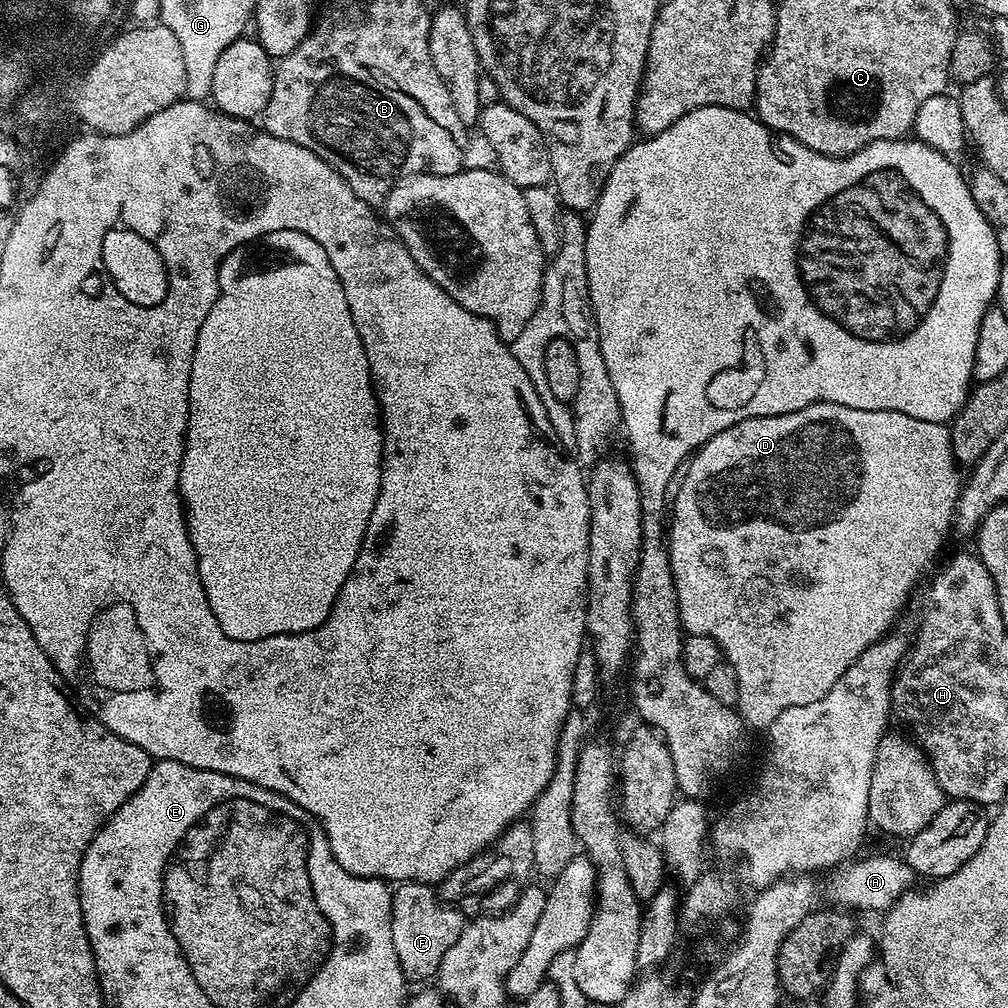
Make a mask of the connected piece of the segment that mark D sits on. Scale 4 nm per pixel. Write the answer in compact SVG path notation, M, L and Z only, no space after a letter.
M811 404L790 414L755 416L738 422L722 430L722 434L714 434L714 438L703 444L691 459L678 498L670 505L670 535L667 537L680 622L685 633L714 638L723 659L734 666L734 674L738 674L740 693L734 707L740 713L740 719L749 729L767 730L782 710L818 702L818 698L826 695L834 682L846 674L848 667L887 633L884 631L903 610L912 587L913 592L917 587L920 571L939 554L948 536L948 528L950 532L953 527L956 500L962 487L962 472L952 452L952 433L948 424L922 422L922 418L910 418L910 414L854 410L845 404Z

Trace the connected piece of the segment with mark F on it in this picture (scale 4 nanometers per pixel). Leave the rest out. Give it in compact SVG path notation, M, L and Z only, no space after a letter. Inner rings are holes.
M400 882L392 888L394 954L398 954L405 981L431 981L438 966L442 966L442 958L446 958L446 950L458 942L465 926L465 915L457 907L444 903L433 885Z

